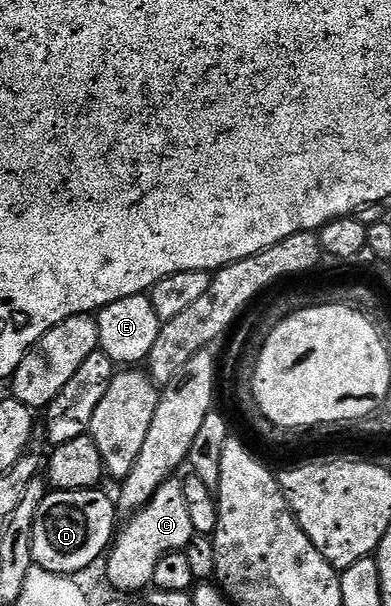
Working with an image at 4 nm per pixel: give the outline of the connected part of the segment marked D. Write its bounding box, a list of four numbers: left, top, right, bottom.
[33,488,117,576]

